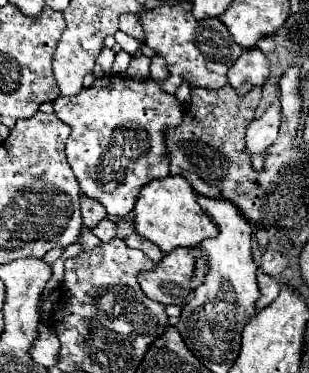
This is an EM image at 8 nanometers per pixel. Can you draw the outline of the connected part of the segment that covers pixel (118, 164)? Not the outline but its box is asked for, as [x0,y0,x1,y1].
[53,76,183,216]

